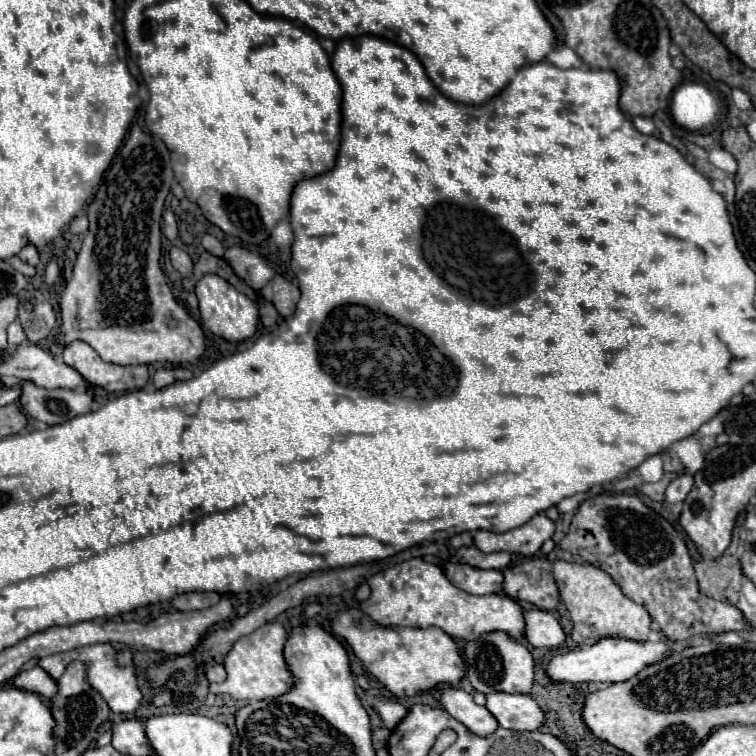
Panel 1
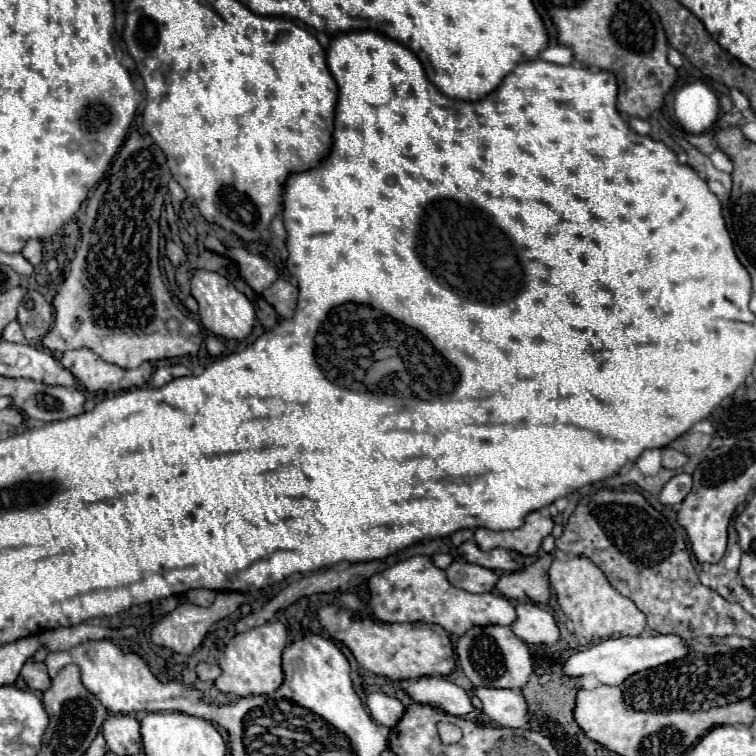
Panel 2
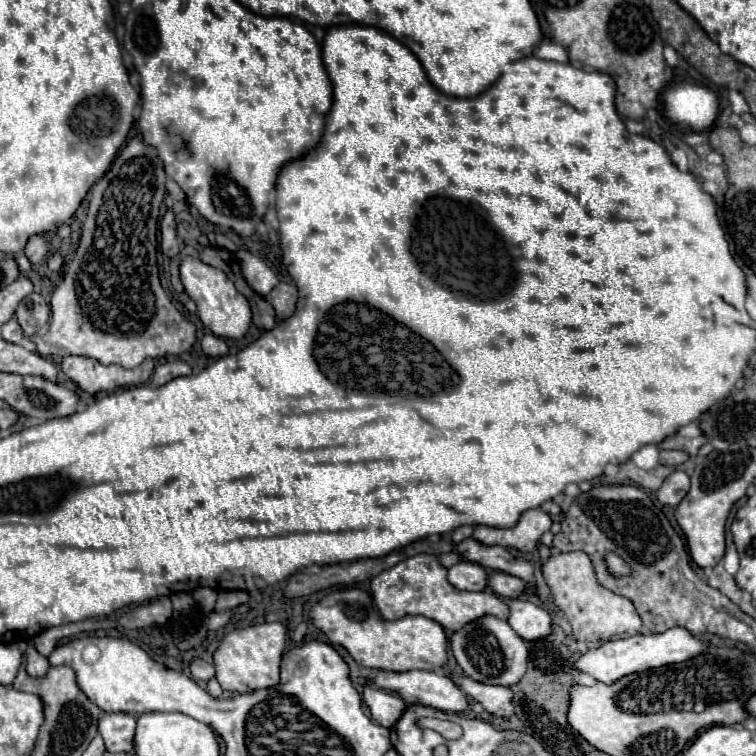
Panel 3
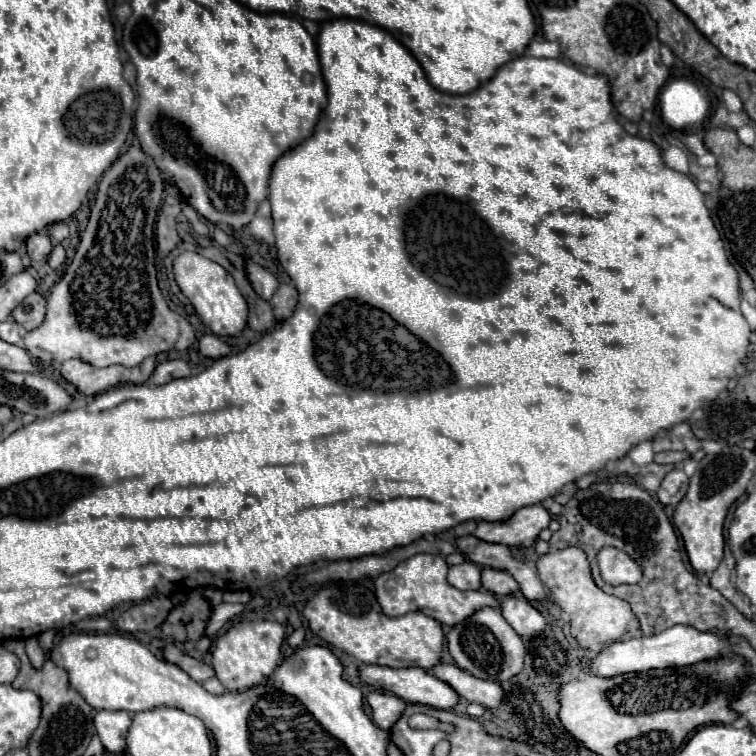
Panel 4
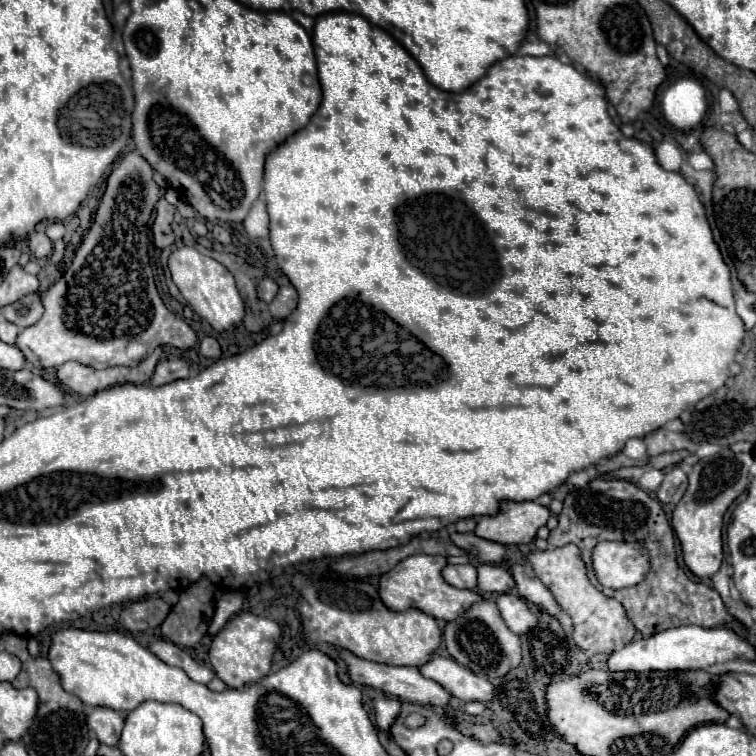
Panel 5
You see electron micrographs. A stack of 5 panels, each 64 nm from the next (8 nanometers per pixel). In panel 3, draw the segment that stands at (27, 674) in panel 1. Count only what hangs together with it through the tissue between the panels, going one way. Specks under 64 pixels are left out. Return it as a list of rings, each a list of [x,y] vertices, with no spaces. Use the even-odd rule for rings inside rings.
[[[28,640],[26,658],[28,658],[26,670],[28,670],[30,676],[44,676],[44,674],[46,674],[46,670],[48,670],[48,658],[44,658],[44,656],[36,650],[36,646],[34,646],[32,640]]]

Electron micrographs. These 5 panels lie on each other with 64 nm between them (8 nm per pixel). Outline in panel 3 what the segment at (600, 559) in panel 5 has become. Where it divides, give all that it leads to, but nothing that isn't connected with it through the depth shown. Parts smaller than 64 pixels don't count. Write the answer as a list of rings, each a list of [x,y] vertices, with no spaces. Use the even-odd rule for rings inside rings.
[[[606,554],[604,562],[606,562],[608,572],[614,574],[614,576],[618,576],[618,578],[624,578],[624,576],[630,576],[632,574],[630,564],[628,562],[622,562],[622,558],[618,558],[618,554]]]

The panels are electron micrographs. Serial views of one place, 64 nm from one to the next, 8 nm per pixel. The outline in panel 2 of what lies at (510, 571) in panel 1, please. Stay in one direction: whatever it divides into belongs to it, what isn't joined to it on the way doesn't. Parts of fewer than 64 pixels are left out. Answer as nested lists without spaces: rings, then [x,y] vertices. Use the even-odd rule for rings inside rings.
[[[542,554],[534,564],[526,566],[520,572],[504,572],[498,576],[496,590],[510,600],[546,604],[550,598],[550,582],[548,582],[550,564],[552,554]]]

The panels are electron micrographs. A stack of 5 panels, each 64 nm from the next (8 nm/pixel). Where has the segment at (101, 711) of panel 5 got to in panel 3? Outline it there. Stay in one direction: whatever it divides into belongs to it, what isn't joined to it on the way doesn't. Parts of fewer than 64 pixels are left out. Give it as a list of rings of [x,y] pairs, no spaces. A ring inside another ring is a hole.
[[[104,712],[98,720],[98,732],[104,738],[104,746],[108,752],[126,752],[134,754],[132,738],[134,738],[136,718],[126,712],[108,714]]]

